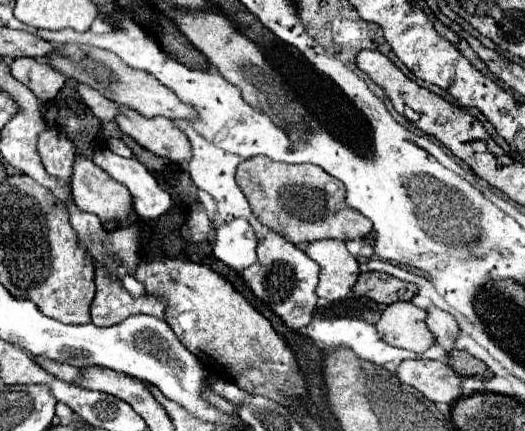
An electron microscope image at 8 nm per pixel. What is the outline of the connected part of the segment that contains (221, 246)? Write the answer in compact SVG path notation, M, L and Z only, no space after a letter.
M237 218L219 224L213 234L213 254L235 272L243 272L257 260L257 238L247 220Z

